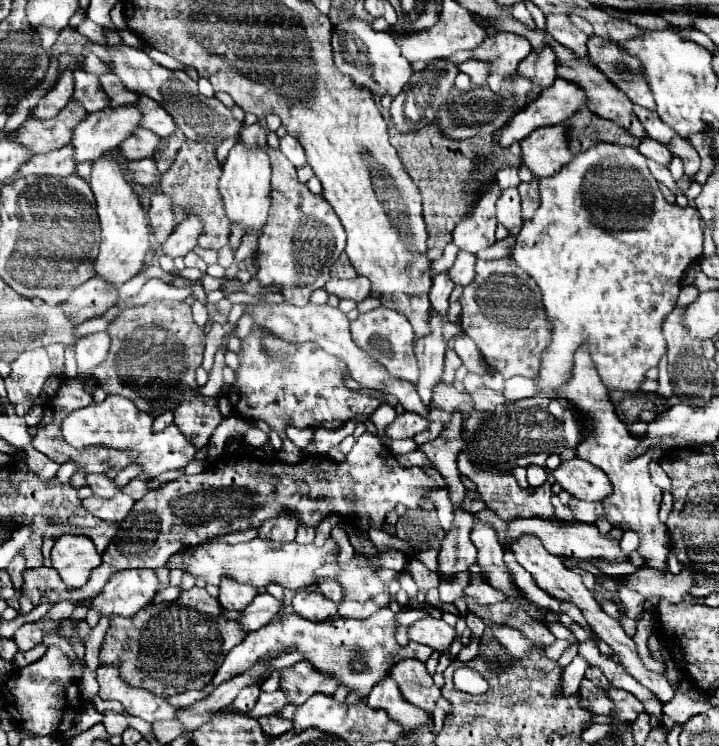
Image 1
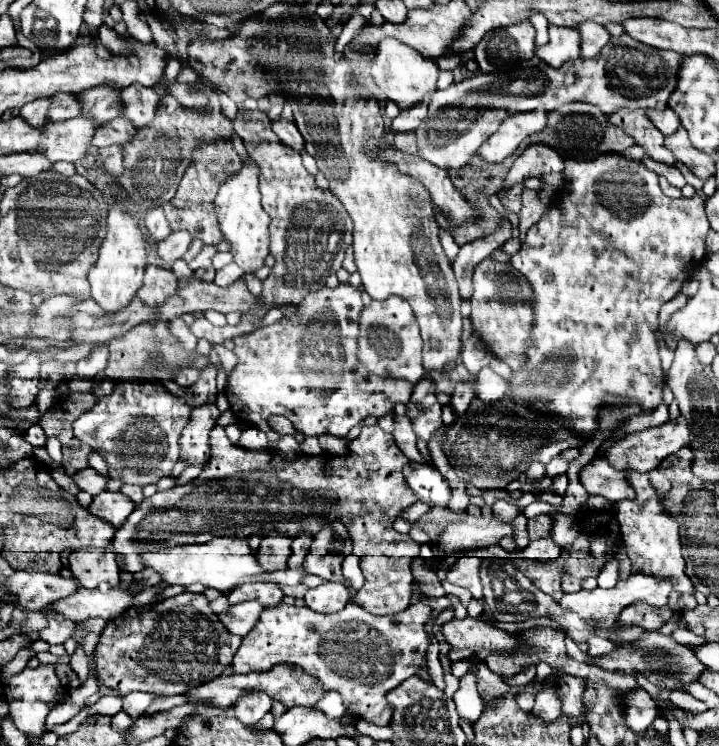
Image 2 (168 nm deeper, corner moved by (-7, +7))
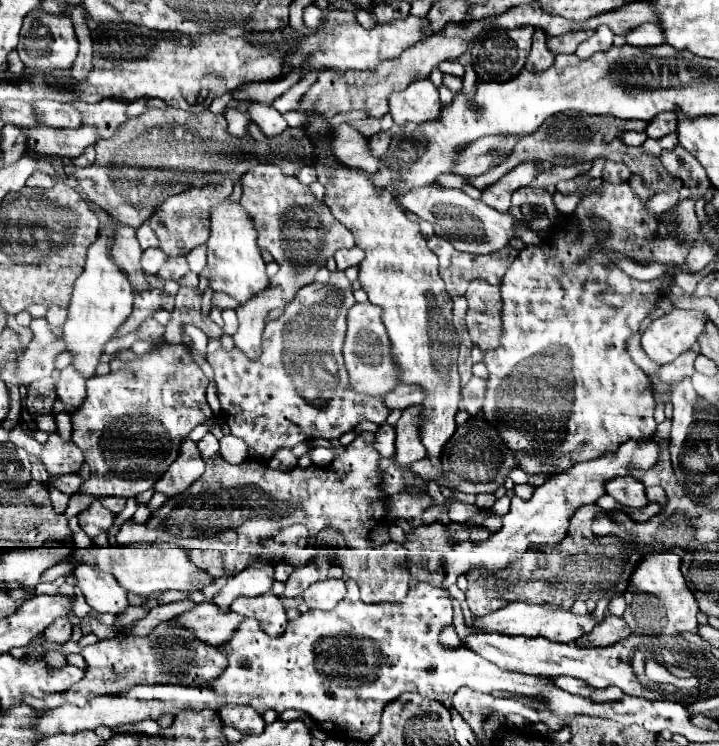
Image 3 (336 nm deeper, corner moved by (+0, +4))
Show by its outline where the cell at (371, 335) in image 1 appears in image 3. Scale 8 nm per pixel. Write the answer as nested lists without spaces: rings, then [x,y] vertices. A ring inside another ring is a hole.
[[[370,302],[354,304],[350,308],[348,332],[344,342],[344,362],[350,374],[350,384],[356,392],[364,392],[370,396],[384,396],[400,384],[398,364],[390,360],[390,338],[386,336],[386,328],[382,324],[382,308]]]

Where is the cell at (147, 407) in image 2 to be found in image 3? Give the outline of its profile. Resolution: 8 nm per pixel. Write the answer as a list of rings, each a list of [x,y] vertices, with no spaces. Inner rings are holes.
[[[184,344],[158,346],[142,354],[134,362],[123,361],[123,369],[109,372],[106,376],[88,378],[88,394],[82,408],[74,412],[72,418],[72,442],[84,452],[86,464],[92,468],[90,480],[82,484],[82,492],[92,496],[138,496],[154,488],[156,480],[166,472],[166,468],[176,460],[180,442],[192,432],[192,428],[212,416],[206,402],[208,378],[190,358],[190,350]],[[130,430],[160,430],[156,438],[130,438]]]

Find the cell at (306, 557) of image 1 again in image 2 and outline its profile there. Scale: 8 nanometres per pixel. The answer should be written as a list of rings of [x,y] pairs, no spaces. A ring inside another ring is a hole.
[[[217,537],[203,545],[177,545],[157,553],[141,553],[143,567],[151,567],[159,575],[159,585],[191,585],[201,583],[205,587],[213,587],[221,593],[227,593],[235,585],[239,585],[247,577],[257,577],[263,573],[261,565],[257,565],[255,551],[249,547],[249,539],[237,537]]]

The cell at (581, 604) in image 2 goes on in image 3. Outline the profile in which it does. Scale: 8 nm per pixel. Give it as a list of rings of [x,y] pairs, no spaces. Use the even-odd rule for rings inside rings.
[[[510,602],[508,606],[474,618],[474,626],[476,630],[484,630],[484,632],[500,632],[500,634],[508,634],[508,636],[526,636],[526,638],[534,638],[534,636],[542,636],[554,642],[564,642],[564,644],[572,644],[576,642],[580,636],[584,636],[586,632],[590,632],[600,620],[594,618],[592,612],[578,616],[572,610],[564,608],[564,606],[556,606],[556,604],[526,604],[526,602]]]

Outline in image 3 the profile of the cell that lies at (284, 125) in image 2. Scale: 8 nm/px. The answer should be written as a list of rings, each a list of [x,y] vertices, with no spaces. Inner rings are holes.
[[[252,102],[248,106],[248,112],[250,112],[250,120],[254,124],[258,124],[258,128],[268,136],[268,138],[276,138],[280,136],[288,124],[286,120],[282,118],[280,112],[276,112],[272,106],[264,106],[264,104],[258,104],[258,102]]]

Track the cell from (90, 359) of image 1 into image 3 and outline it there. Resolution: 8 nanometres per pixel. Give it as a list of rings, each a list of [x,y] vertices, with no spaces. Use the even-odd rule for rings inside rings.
[[[74,366],[64,368],[56,384],[56,394],[66,404],[66,412],[74,412],[86,398],[86,378]]]

